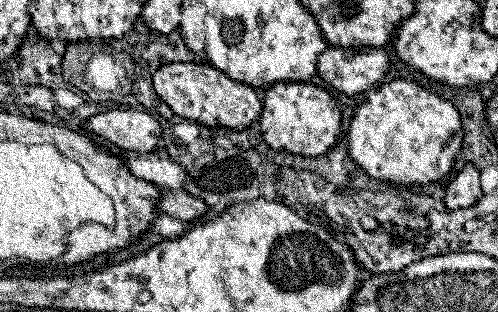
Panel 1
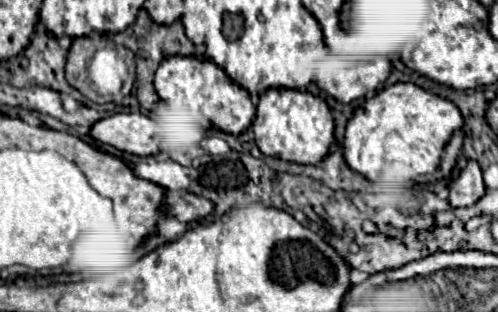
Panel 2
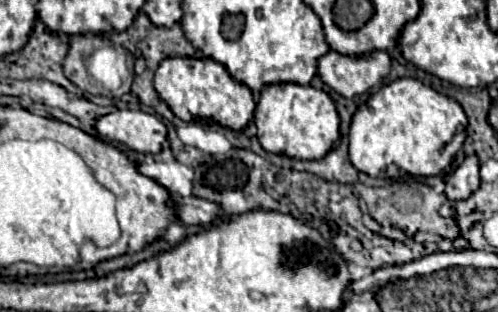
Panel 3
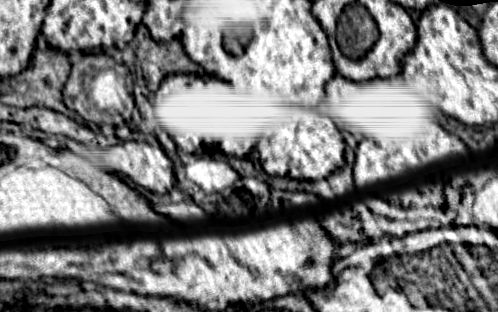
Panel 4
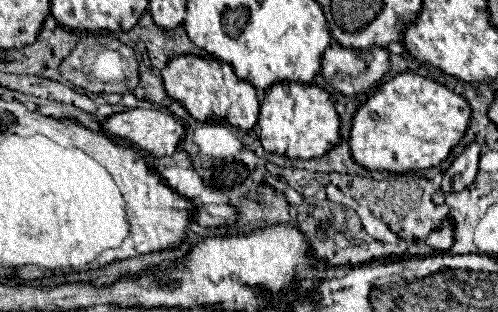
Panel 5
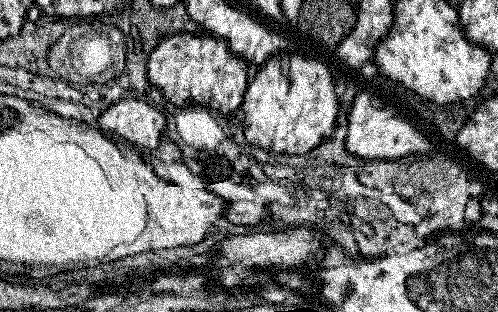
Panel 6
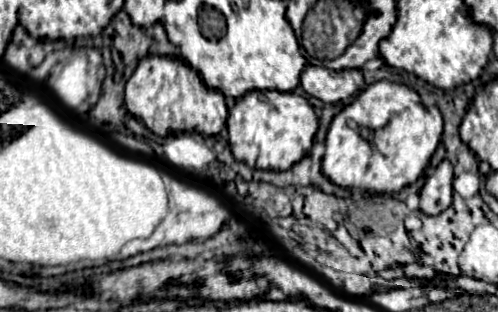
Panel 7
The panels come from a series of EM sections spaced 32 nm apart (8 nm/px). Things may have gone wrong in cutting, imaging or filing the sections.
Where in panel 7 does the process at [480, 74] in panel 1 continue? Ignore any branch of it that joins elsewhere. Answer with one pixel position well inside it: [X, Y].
[433, 33]

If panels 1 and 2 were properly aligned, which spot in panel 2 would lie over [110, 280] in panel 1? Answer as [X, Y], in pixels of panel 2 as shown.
[107, 284]

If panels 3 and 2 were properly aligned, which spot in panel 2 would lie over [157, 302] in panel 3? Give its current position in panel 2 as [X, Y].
[154, 302]

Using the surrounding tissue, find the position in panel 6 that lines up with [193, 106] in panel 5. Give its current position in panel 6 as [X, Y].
[171, 91]

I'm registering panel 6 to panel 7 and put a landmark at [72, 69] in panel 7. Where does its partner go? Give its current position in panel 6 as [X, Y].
[94, 42]

